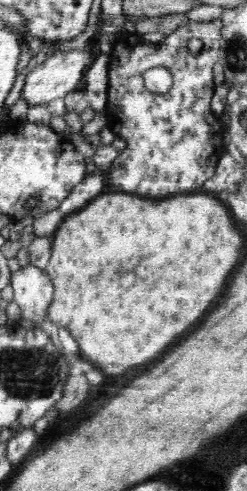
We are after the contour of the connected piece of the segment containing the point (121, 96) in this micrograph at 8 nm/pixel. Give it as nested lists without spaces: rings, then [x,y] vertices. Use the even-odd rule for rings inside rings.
[[[221,18],[213,20],[213,22],[187,22],[184,25],[178,26],[176,31],[166,35],[166,39],[160,43],[149,43],[144,40],[142,36],[134,33],[125,33],[118,36],[116,42],[113,44],[112,51],[110,52],[109,61],[109,89],[107,89],[107,106],[106,106],[106,126],[114,132],[115,135],[123,138],[126,142],[125,149],[123,149],[110,165],[108,171],[105,170],[107,184],[115,188],[115,192],[130,193],[131,195],[138,195],[144,198],[153,198],[155,200],[163,198],[169,198],[172,195],[185,194],[187,192],[194,192],[199,190],[203,186],[205,180],[212,178],[215,174],[215,167],[219,158],[223,154],[223,146],[226,145],[227,130],[223,128],[221,120],[217,114],[211,109],[211,97],[213,96],[213,89],[216,88],[213,79],[213,67],[215,62],[218,61],[218,52],[220,50],[220,38],[221,38]],[[191,38],[197,38],[203,42],[203,46],[199,52],[191,52],[189,50],[189,40]],[[151,68],[167,68],[173,76],[173,85],[169,92],[165,94],[155,94],[145,88],[145,81],[143,81],[143,72],[151,70]]]

